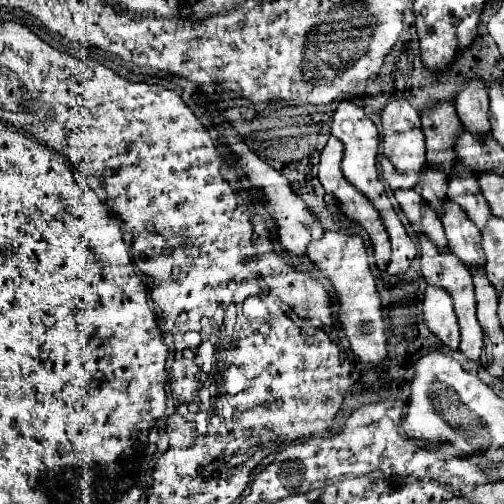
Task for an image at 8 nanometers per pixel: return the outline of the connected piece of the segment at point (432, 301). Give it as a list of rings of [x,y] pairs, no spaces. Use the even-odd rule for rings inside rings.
[[[428,286],[424,292],[424,322],[450,350],[458,350],[460,328],[452,298],[446,290],[440,290],[440,286]]]

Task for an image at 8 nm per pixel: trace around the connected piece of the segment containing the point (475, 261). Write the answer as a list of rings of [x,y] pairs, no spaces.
[[[444,200],[442,204],[442,226],[446,230],[448,248],[468,266],[484,266],[484,252],[482,252],[482,238],[476,224],[464,214],[460,206],[452,200]]]

